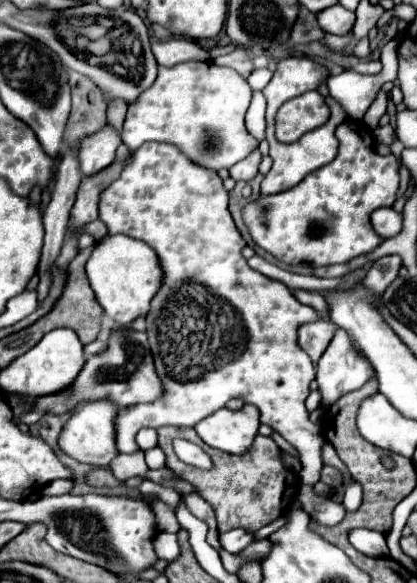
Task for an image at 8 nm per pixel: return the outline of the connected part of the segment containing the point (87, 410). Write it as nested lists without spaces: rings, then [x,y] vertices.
[[[96,401],[96,403],[86,403],[82,405],[72,417],[66,421],[60,437],[58,437],[58,447],[70,455],[72,459],[96,467],[108,467],[110,461],[118,455],[116,451],[116,441],[114,441],[114,419],[116,419],[118,407],[112,405],[110,401]]]

